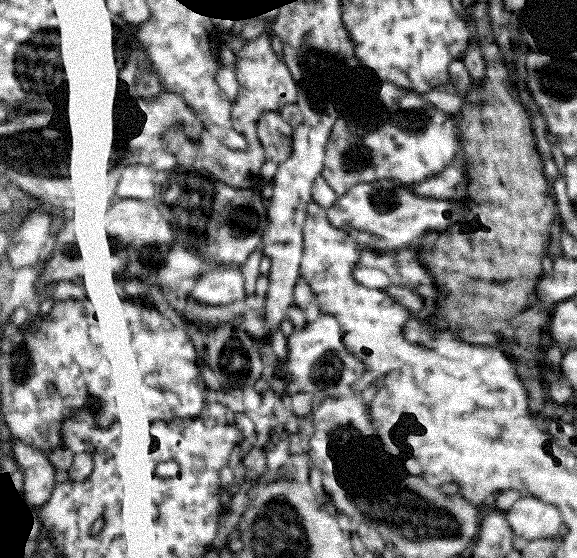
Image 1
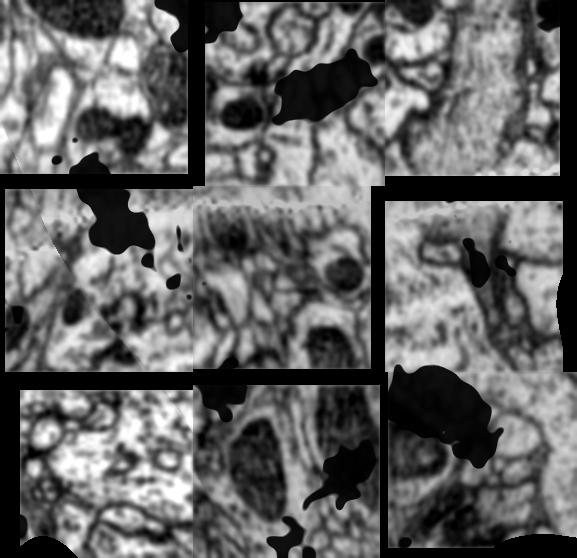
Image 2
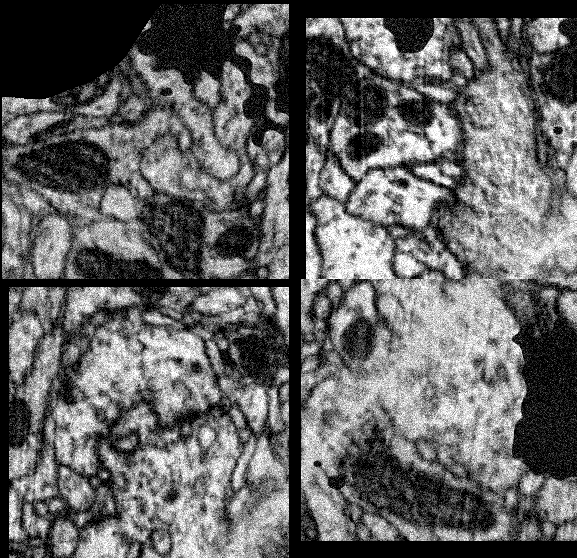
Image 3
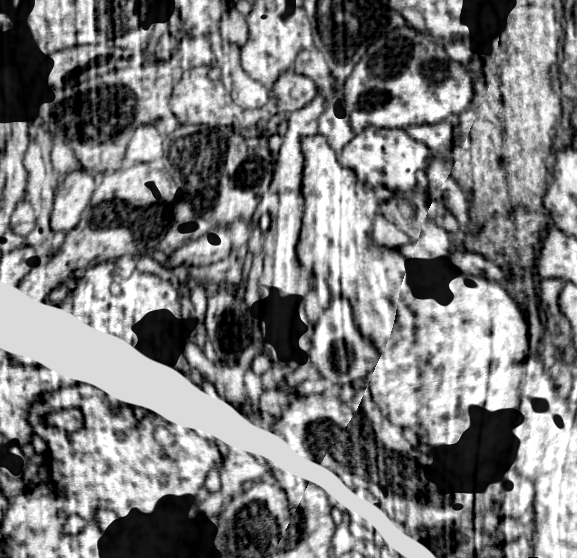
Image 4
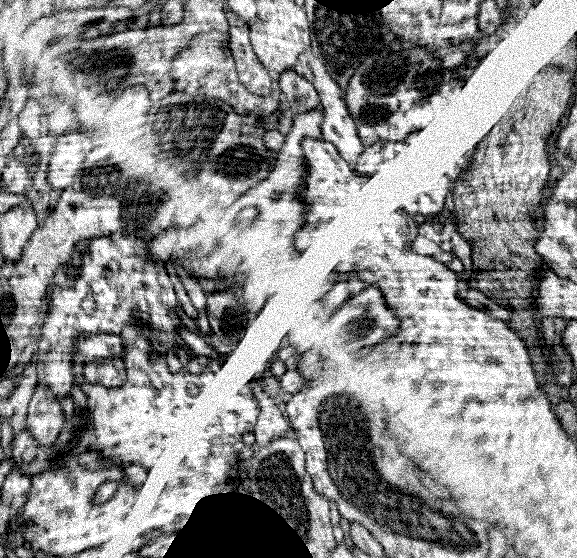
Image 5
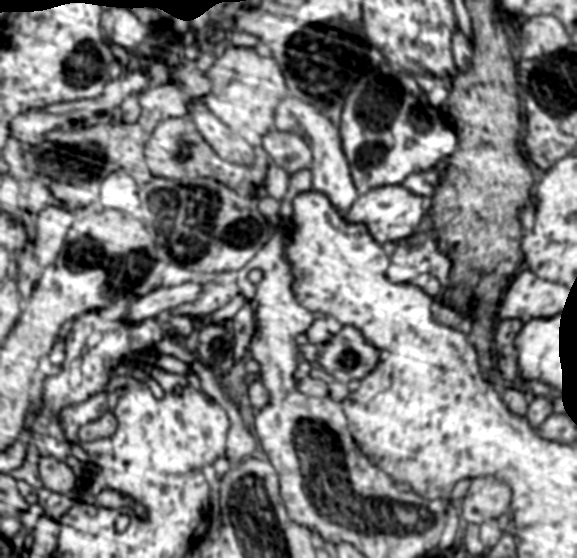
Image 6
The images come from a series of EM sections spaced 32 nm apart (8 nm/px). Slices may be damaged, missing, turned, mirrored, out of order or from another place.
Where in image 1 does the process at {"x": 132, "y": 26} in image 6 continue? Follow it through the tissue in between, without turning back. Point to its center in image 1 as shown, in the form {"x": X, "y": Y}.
{"x": 128, "y": 2}

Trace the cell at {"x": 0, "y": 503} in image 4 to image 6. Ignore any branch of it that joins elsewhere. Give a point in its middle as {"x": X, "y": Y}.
{"x": 47, "y": 532}

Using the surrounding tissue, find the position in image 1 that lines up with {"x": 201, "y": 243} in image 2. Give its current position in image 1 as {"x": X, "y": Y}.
{"x": 210, "y": 380}

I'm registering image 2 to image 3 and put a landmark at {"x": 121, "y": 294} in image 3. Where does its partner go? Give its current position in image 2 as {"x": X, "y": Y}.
{"x": 104, "y": 155}

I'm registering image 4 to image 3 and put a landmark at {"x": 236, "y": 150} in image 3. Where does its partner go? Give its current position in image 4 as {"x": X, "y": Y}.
{"x": 262, "y": 85}

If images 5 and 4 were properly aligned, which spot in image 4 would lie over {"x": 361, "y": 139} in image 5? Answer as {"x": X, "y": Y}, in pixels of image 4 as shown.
{"x": 353, "y": 125}

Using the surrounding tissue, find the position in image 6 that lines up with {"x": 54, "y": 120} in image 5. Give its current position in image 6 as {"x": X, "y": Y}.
{"x": 30, "y": 198}

